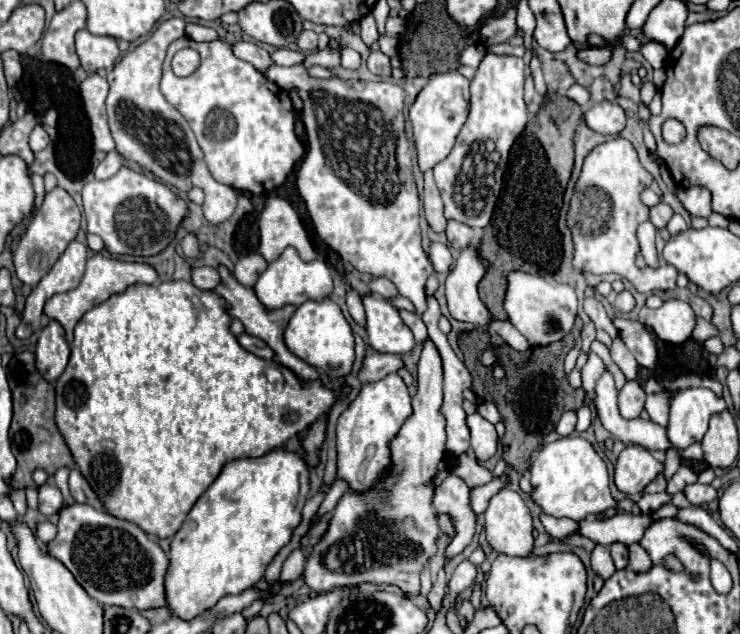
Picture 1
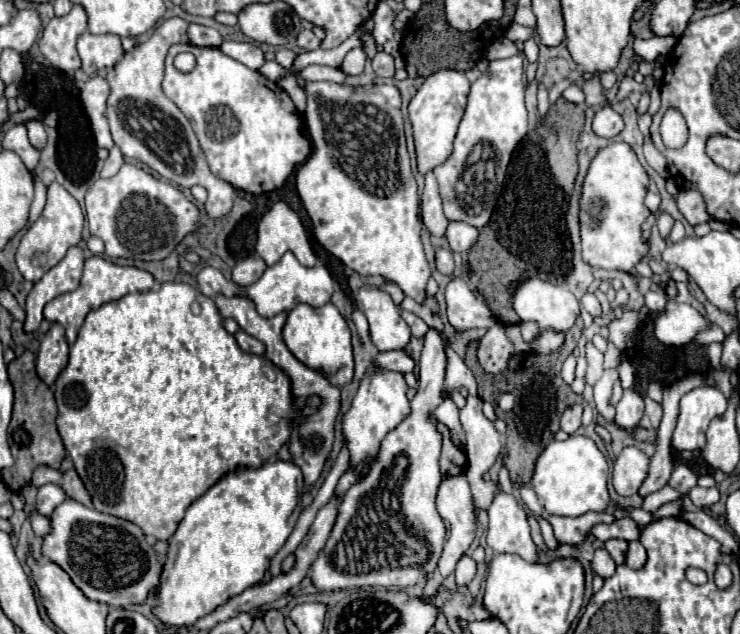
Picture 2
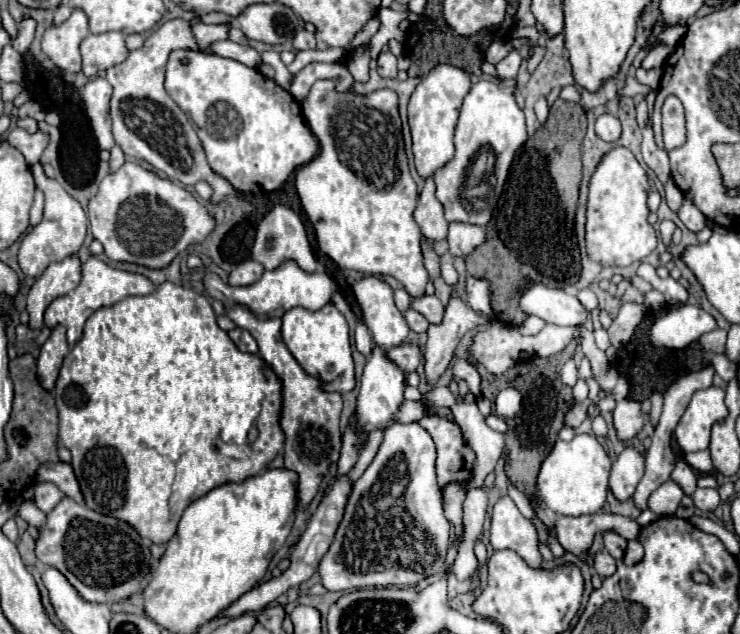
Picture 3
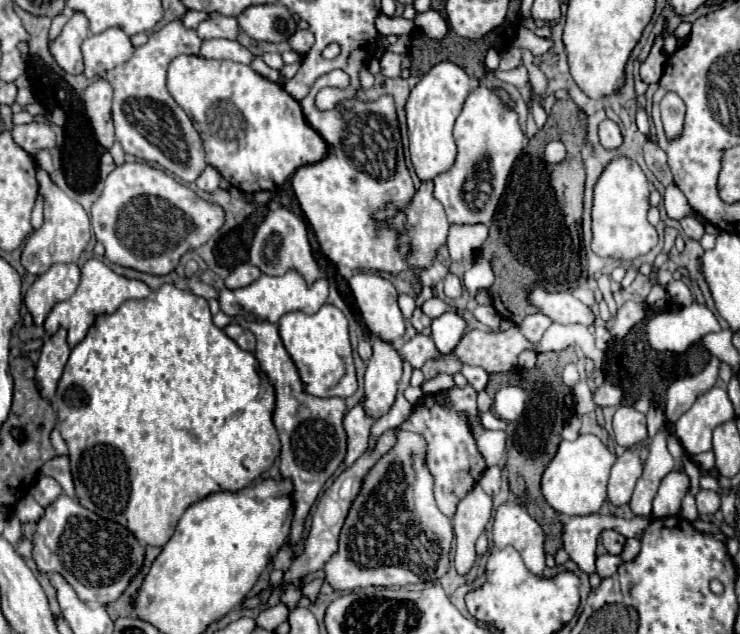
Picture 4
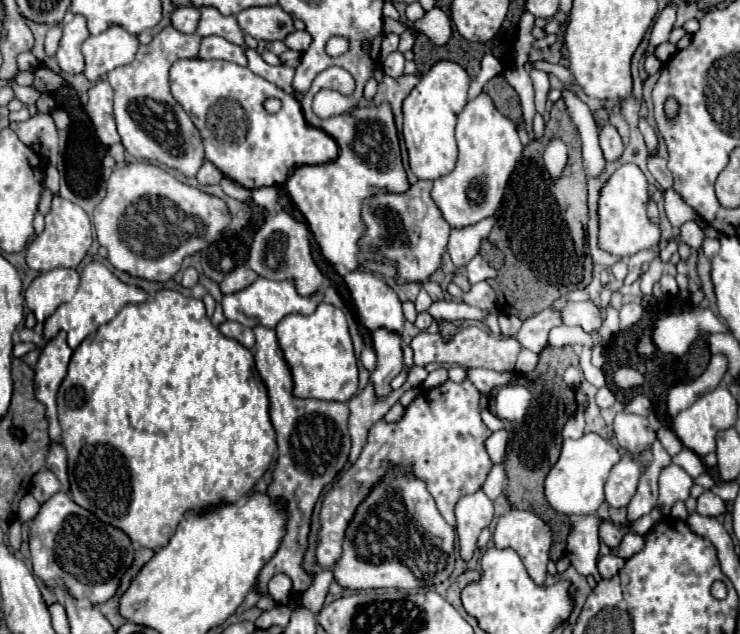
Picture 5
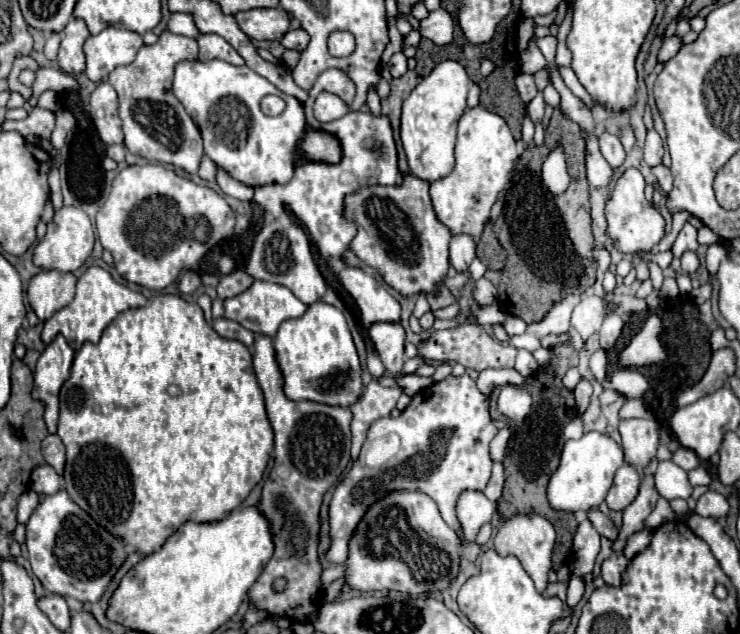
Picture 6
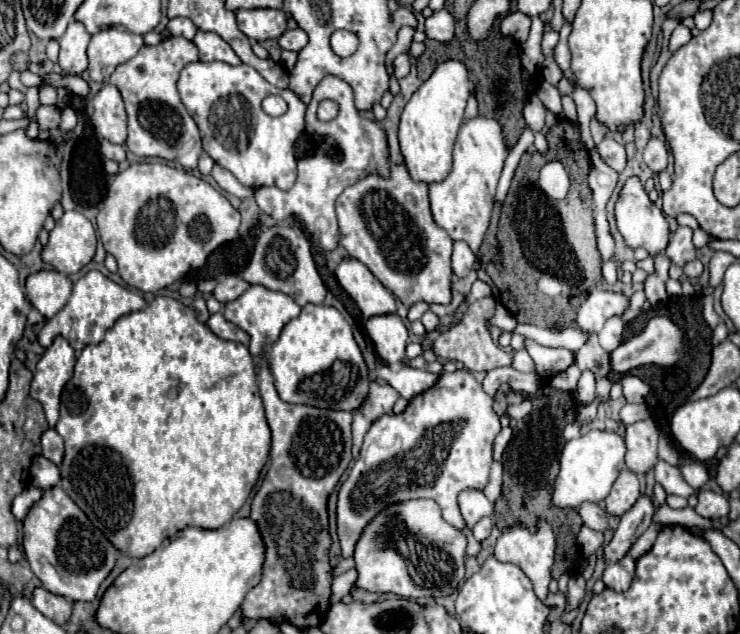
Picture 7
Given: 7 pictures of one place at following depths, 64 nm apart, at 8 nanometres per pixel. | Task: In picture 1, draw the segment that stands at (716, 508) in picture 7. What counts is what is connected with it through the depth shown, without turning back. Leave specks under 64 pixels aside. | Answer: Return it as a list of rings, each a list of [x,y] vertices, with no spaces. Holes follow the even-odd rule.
[[[694,482],[694,484],[686,486],[684,496],[692,506],[702,506],[702,504],[708,504],[708,502],[718,498],[716,490],[710,484],[700,484],[700,482]]]

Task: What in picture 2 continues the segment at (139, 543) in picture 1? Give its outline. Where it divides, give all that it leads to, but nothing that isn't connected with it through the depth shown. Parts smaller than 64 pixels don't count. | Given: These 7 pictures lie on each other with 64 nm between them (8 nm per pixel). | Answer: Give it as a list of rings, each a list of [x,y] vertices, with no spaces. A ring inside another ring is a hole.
[[[66,498],[60,508],[56,508],[50,522],[52,534],[48,534],[42,544],[44,558],[60,564],[90,600],[128,608],[132,604],[142,604],[150,594],[156,594],[162,562],[136,524],[102,514],[72,498]]]

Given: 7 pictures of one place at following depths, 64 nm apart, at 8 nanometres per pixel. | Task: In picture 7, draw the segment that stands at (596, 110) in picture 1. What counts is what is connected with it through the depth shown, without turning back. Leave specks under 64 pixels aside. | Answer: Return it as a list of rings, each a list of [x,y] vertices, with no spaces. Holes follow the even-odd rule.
[[[606,136],[598,146],[596,146],[600,158],[610,166],[614,168],[616,172],[622,172],[624,166],[626,166],[626,150],[620,142],[616,142],[614,138]]]

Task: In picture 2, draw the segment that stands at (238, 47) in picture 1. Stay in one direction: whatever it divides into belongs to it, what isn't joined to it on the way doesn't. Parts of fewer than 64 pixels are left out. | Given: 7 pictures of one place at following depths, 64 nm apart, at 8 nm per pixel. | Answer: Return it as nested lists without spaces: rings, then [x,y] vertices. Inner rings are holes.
[[[224,42],[220,48],[222,48],[222,52],[226,52],[228,56],[236,58],[238,62],[242,62],[242,64],[246,64],[248,68],[254,68],[254,70],[258,70],[258,68],[266,62],[264,52],[262,52],[258,46],[248,44],[248,42]]]

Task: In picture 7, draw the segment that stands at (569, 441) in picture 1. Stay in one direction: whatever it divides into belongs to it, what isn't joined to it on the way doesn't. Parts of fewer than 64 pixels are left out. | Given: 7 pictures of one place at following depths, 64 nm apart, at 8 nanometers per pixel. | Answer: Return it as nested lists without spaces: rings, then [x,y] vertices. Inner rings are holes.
[[[590,430],[566,442],[560,456],[560,472],[554,480],[552,504],[558,508],[580,508],[584,502],[600,502],[608,496],[618,472],[624,468],[624,440],[616,432]]]

